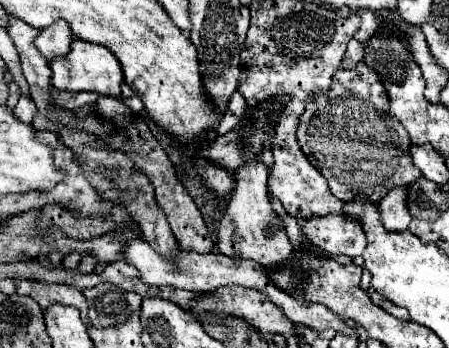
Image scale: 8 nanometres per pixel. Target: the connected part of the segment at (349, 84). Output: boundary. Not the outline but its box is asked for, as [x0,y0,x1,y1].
[297,61,421,203]

